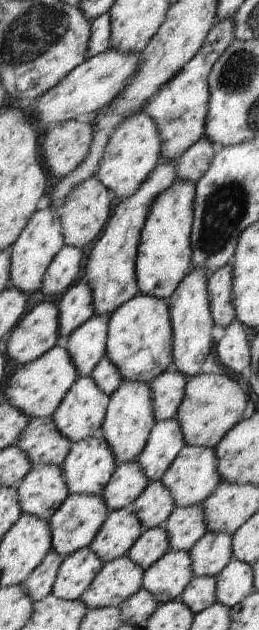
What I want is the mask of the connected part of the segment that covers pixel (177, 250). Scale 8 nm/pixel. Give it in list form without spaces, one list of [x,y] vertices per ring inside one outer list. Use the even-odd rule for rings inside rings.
[[[177,178],[166,191],[155,197],[149,207],[135,259],[137,288],[144,295],[167,301],[179,283],[192,271],[190,234],[195,191],[196,183]]]

